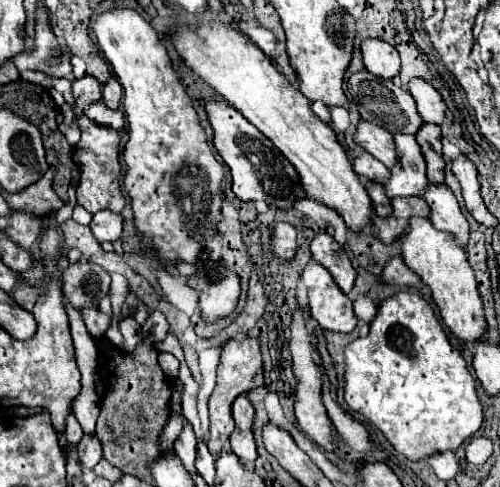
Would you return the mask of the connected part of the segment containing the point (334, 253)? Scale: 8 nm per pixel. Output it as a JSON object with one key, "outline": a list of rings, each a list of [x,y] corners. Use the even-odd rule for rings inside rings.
{"outline":[[[316,234],[310,242],[310,252],[312,260],[324,266],[332,274],[338,288],[348,294],[356,280],[356,270],[352,268],[348,252],[344,252],[344,248],[330,234]]]}

